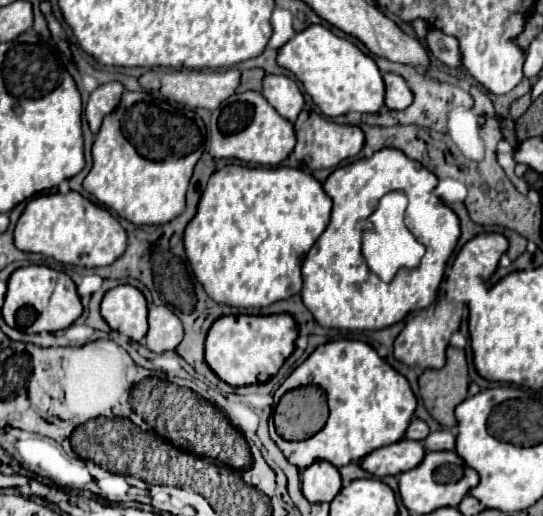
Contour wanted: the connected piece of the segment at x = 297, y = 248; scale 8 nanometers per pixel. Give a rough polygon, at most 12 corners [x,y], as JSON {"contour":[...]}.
{"contour":[[301,169],[215,171],[185,229],[211,299],[297,295],[331,197]]}

